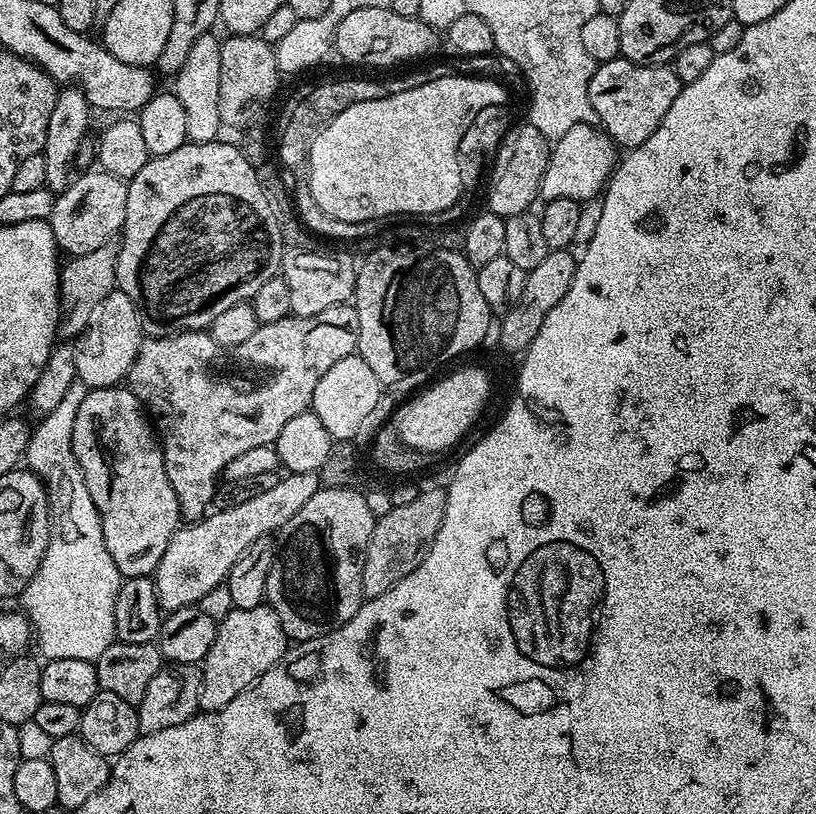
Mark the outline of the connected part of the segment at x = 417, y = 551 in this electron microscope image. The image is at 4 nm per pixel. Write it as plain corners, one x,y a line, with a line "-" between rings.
425,487
418,498
405,502
403,506
393,506
385,517
376,520
362,566
362,590
367,599
373,600
378,598
378,594
386,594
390,586
402,582
406,574
418,570
430,546
434,546
434,538
438,538
442,518
446,518
447,497
448,493
443,487

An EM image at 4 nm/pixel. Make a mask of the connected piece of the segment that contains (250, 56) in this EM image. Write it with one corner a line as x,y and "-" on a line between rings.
228,34
225,37
220,40
222,75
218,78
218,114
224,115
224,120
229,124
244,124
244,121
257,116
265,100
278,95
282,74
278,70
275,47
265,42
260,35

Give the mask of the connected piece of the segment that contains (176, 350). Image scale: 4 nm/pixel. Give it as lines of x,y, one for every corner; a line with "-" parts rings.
351,303
330,306
330,310
322,310
317,316
291,315
278,322
261,324
246,342
233,348
223,348
204,330
145,339
128,371
126,384
140,399
162,437
166,478
170,478
170,486
174,486
181,517
188,522
204,519
213,507
224,468
230,466
238,454
254,446
275,445
282,426
286,426
294,414
311,409
314,386
318,386
322,374
326,374
334,362
353,355
357,348
358,314

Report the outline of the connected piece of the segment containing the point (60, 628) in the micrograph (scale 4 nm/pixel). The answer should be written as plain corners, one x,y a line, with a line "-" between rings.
75,379
63,395
62,402
40,420
40,425
36,424
31,429
28,448
23,457
27,471
34,473
48,491
48,509
52,519
46,554
34,578
30,578
22,593
22,611
34,625
34,640
37,645
40,643
39,655
48,660
82,658
95,662
102,650
106,650
116,640
114,602
118,598
122,577
118,566
114,566
114,558
110,558
110,550
106,550
106,538
102,538
102,518
94,506
94,498
90,498
90,490
86,490
84,475
72,445
74,418
78,414
78,406
82,406
82,398
86,398
89,391
82,381

